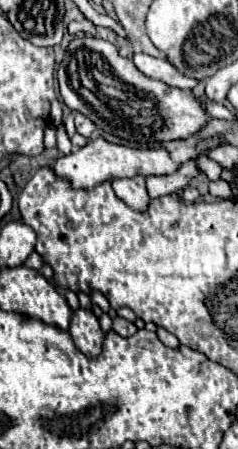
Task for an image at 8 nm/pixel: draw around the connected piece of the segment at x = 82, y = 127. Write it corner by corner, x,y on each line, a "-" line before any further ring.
75,113
75,127
77,127
77,131
83,135
83,137
93,137
93,133
95,133
95,125
93,125
93,121
91,119
87,119
85,115
81,115
81,113

